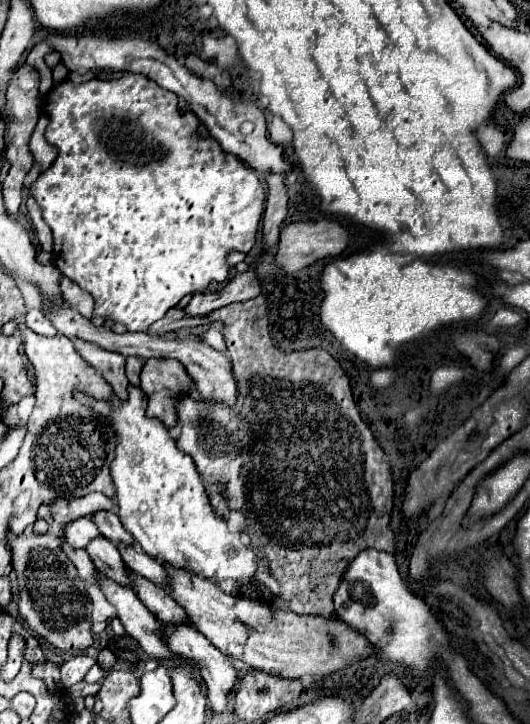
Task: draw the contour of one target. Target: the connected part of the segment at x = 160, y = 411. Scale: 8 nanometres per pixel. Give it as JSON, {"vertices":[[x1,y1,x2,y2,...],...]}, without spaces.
{"vertices":[[147,359,140,374,140,388,148,396,146,414,162,420,166,428,174,426,178,400,190,394,192,384,192,378,178,360]]}

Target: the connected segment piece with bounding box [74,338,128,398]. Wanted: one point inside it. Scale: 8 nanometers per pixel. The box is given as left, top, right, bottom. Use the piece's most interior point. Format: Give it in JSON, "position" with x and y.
{"position":[111,365]}

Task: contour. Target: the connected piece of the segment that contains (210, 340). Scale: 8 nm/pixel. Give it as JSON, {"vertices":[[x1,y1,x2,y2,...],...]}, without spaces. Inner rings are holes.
{"vertices":[[208,330,206,332,206,338,202,338,206,344,210,344,212,348,216,348,216,350,220,350,220,352,226,352,228,348,226,348,226,340,224,340,224,336,222,336,222,332,220,330]]}

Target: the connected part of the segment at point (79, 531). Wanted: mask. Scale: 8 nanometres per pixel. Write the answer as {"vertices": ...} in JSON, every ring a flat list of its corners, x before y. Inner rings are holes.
{"vertices":[[78,518,78,520,64,524,64,538,74,548,86,548,86,542,90,542,90,538,96,538,98,534,100,532,90,518]]}

